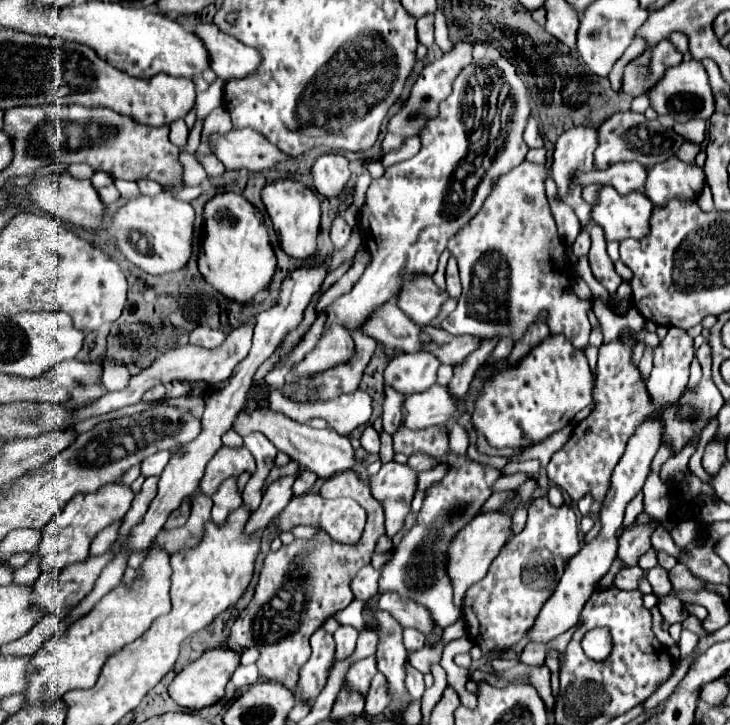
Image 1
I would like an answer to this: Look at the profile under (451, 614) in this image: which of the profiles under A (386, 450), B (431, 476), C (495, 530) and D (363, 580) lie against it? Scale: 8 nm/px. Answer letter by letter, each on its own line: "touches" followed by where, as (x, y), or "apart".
A: touches (392, 443)
B: touches (443, 477)
C: touches (447, 557)
D: touches (377, 587)

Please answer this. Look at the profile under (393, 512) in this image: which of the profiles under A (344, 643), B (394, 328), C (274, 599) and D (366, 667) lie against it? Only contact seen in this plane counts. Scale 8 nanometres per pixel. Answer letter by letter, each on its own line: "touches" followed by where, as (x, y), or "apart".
A: apart
B: apart
C: touches (382, 507)
D: apart

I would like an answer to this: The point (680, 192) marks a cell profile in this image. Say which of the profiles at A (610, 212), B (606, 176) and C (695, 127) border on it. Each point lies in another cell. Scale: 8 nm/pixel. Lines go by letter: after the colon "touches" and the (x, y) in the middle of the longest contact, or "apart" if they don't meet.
A: touches (648, 197)
B: touches (645, 178)
C: apart

